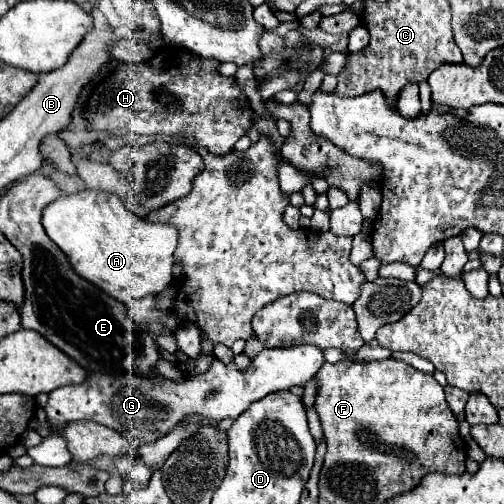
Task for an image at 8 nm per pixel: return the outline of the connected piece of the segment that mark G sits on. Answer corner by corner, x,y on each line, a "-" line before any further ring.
304,345
292,349
262,349
244,371
236,369
234,361
222,363
220,359
214,359
206,373
190,377
184,375
182,381
172,381
158,373
88,373
84,383
64,385
50,393
50,399
44,407
50,435
44,439
44,443
30,447
28,455
34,459
34,463
40,465
68,465
72,457
66,449
66,439
58,431
60,427
66,427
76,421
94,421
118,431
128,441
138,439
140,445
148,445
170,433
180,421
190,419
192,415
210,423
222,419
236,419
254,401
260,401
272,391
284,391
294,385
306,385
306,381
312,379
322,365
322,349

